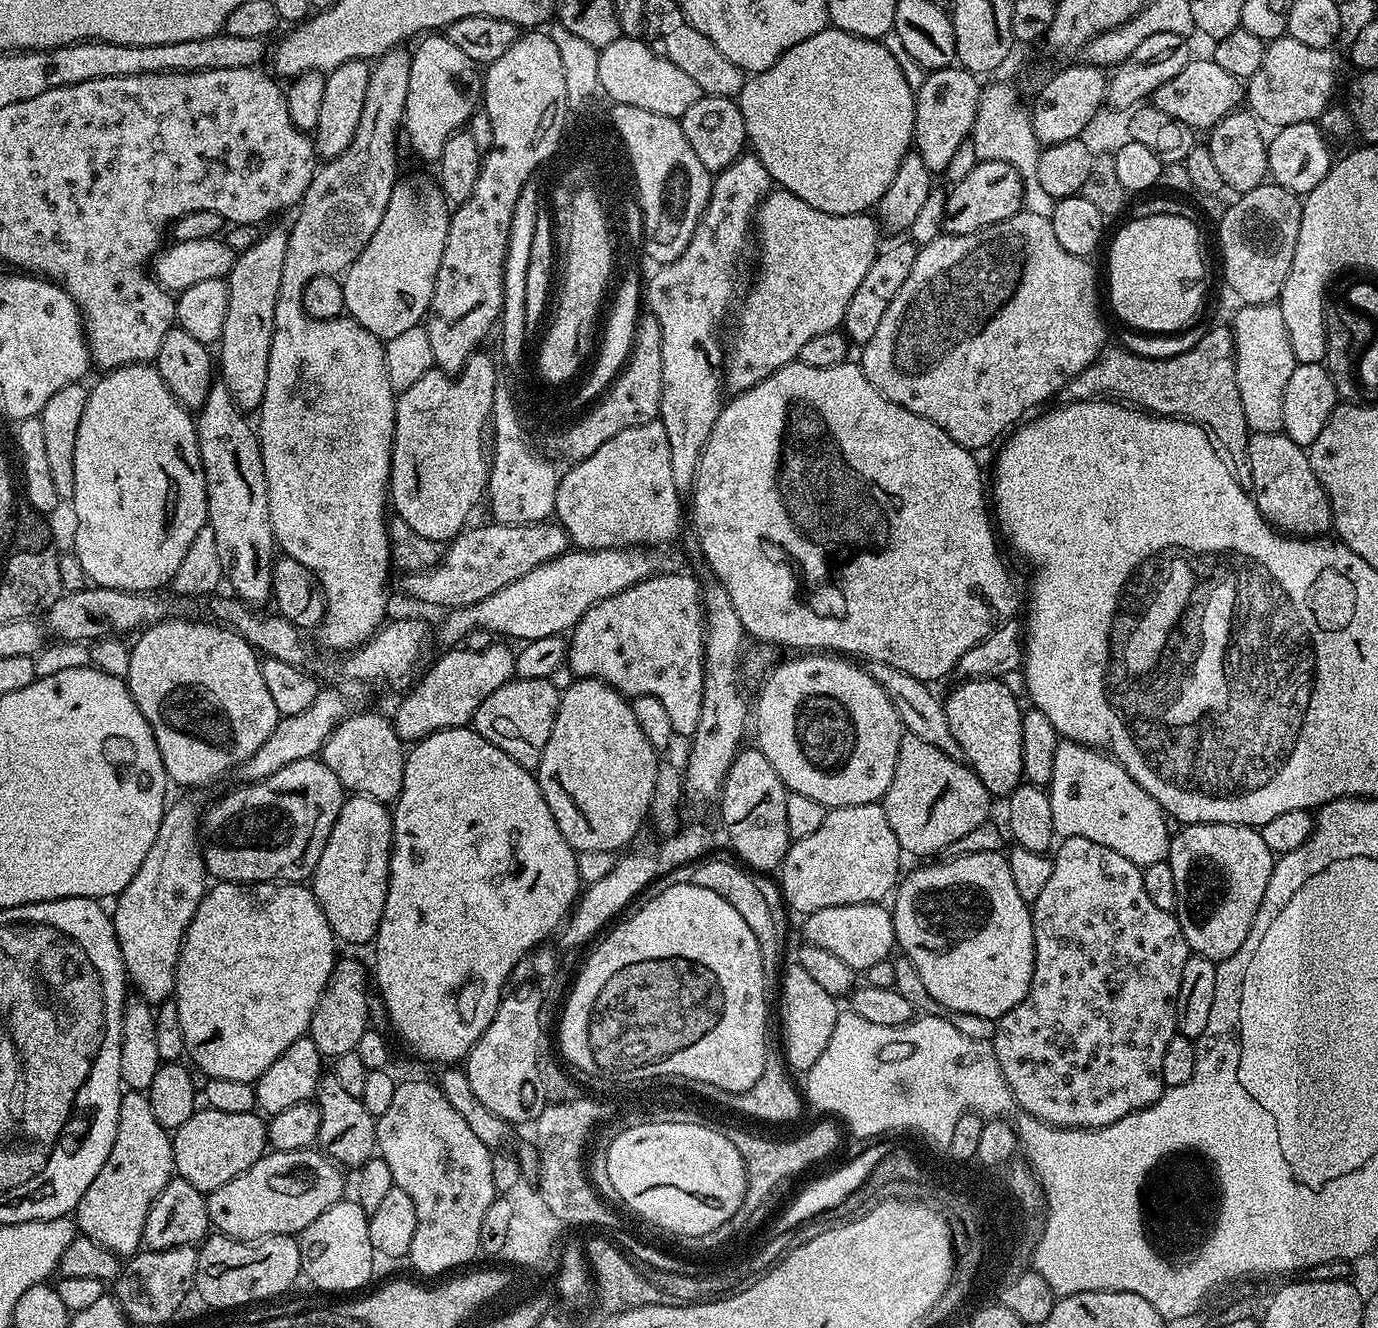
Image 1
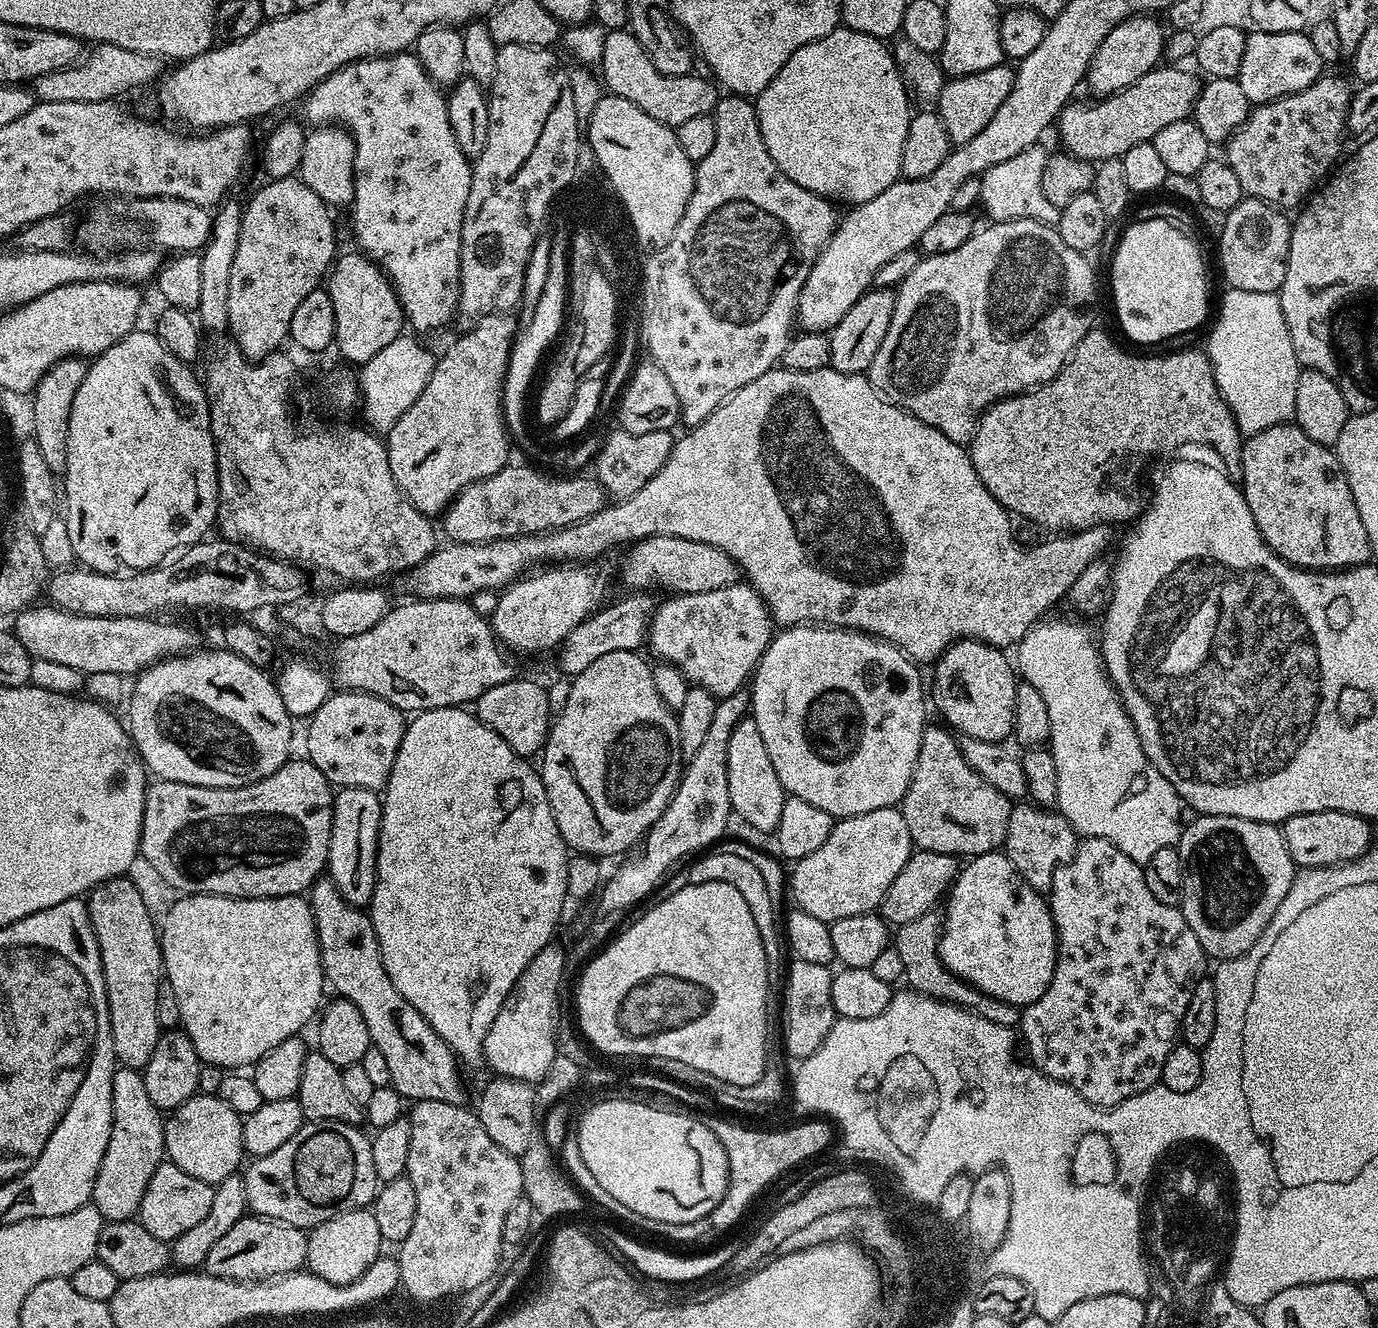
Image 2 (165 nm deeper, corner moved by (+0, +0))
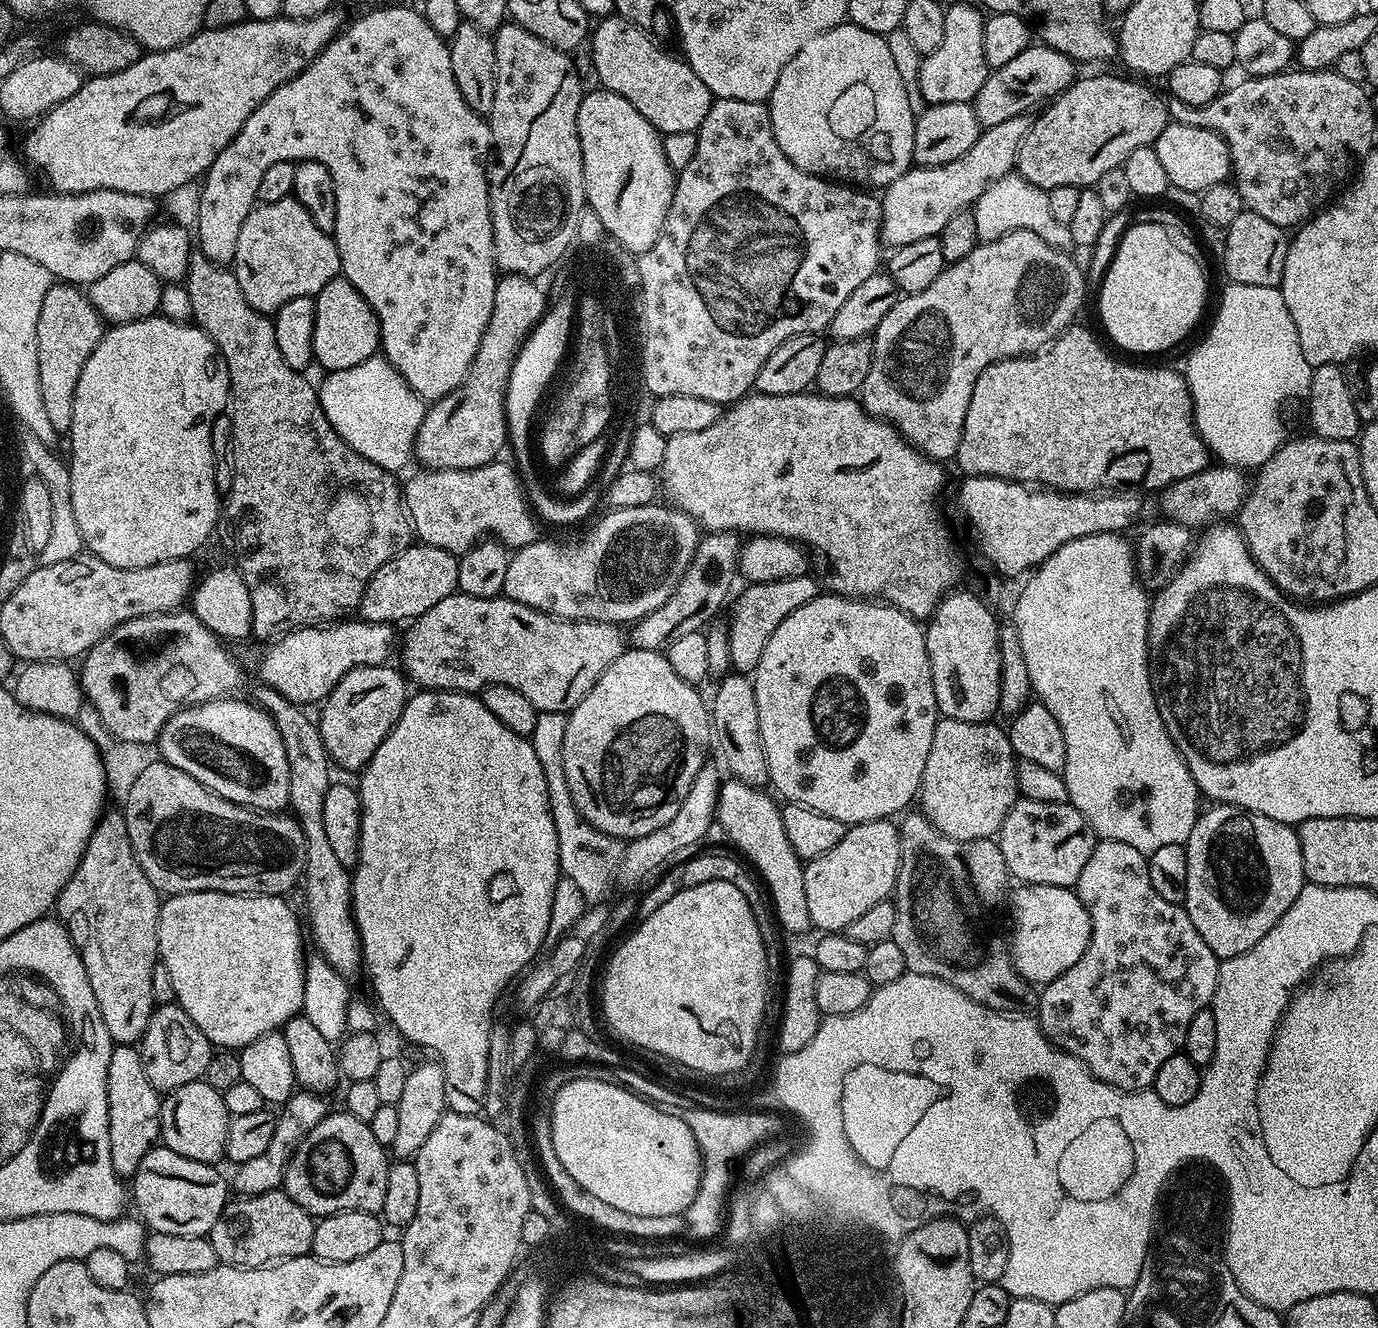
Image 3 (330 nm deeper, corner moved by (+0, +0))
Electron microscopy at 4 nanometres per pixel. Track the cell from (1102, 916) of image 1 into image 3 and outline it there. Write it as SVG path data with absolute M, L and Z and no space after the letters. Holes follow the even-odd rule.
M1100 840L1095 850L1090 854L1090 862L1086 862L1086 867L1078 878L1074 886L1074 891L1086 906L1090 914L1090 926L1092 927L1092 941L1086 946L1086 954L1070 966L1070 970L1063 972L1058 978L1054 978L1050 983L1043 985L1038 996L1038 1019L1040 1029L1044 1035L1064 1052L1069 1052L1074 1058L1078 1058L1102 1082L1106 1082L1115 1088L1121 1088L1123 1092L1138 1092L1151 1089L1154 1078L1166 1062L1166 1058L1177 1055L1184 1047L1186 1030L1190 1030L1190 1022L1194 1014L1198 1014L1200 1008L1207 1008L1212 1003L1216 993L1216 983L1218 982L1218 970L1220 961L1216 959L1214 950L1202 942L1202 934L1194 930L1194 922L1190 922L1190 914L1183 904L1166 902L1158 890L1154 890L1154 882L1150 882L1150 870L1148 869L1148 856L1145 853L1134 850L1134 846L1126 846L1126 842L1114 842L1113 840Z

